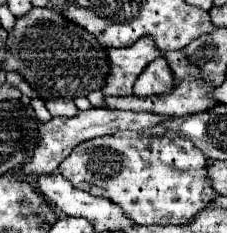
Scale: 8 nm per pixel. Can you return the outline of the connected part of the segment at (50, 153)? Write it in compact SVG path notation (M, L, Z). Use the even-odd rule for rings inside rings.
M90 109L90 111L80 111L76 117L54 117L50 123L42 125L42 137L40 137L40 145L36 145L34 155L30 161L26 161L22 165L22 173L24 175L48 175L48 173L56 173L58 165L62 163L64 157L70 155L70 149L74 149L78 143L94 139L98 135L112 135L120 129L130 129L130 131L146 131L152 129L156 125L160 125L162 121L166 121L170 117L166 115L158 115L158 113L134 113L134 111L120 111L120 109Z

